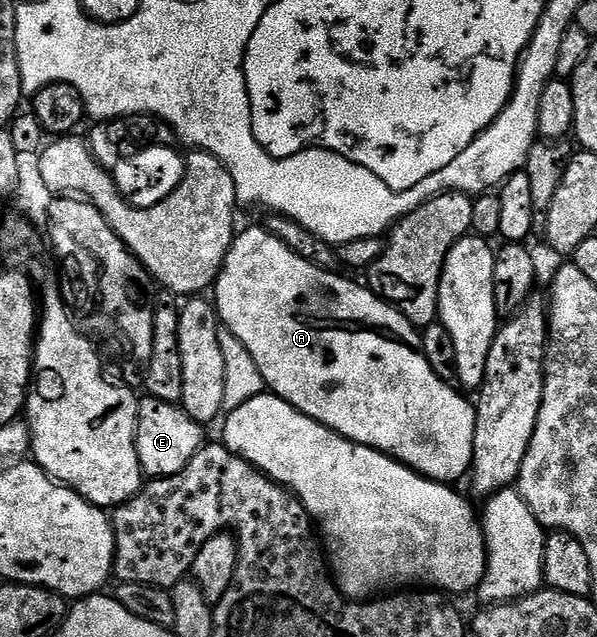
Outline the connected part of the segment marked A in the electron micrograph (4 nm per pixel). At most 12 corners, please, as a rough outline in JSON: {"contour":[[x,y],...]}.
{"contour":[[264,226],[217,272],[266,388],[437,483],[477,408],[418,328]]}

